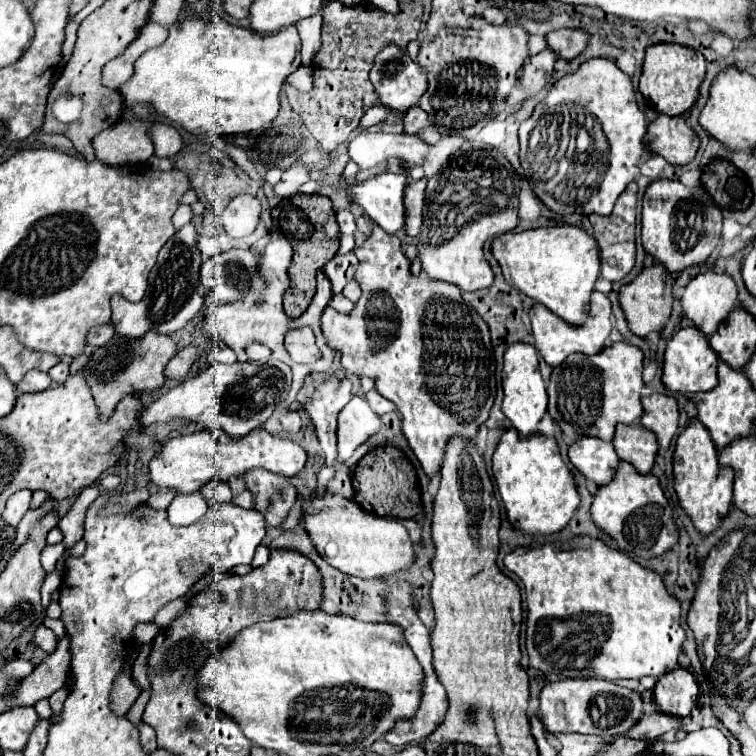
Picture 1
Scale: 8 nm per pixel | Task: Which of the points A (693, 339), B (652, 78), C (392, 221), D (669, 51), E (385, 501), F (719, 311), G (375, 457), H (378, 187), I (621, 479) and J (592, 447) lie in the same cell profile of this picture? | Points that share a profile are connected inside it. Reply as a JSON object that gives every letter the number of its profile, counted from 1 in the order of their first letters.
{"A":1,"B":2,"C":3,"D":2,"E":4,"F":5,"G":4,"H":3,"I":6,"J":7}

